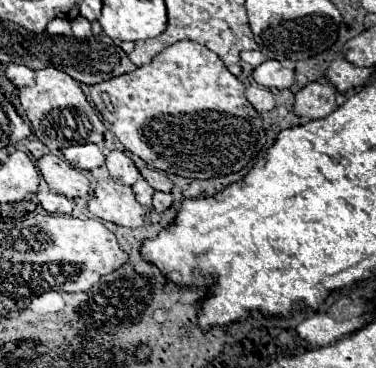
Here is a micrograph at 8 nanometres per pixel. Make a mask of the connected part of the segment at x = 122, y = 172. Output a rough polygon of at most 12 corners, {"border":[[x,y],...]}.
{"border":[[122,151],[106,155],[112,179],[134,185],[140,175],[132,159]]}

